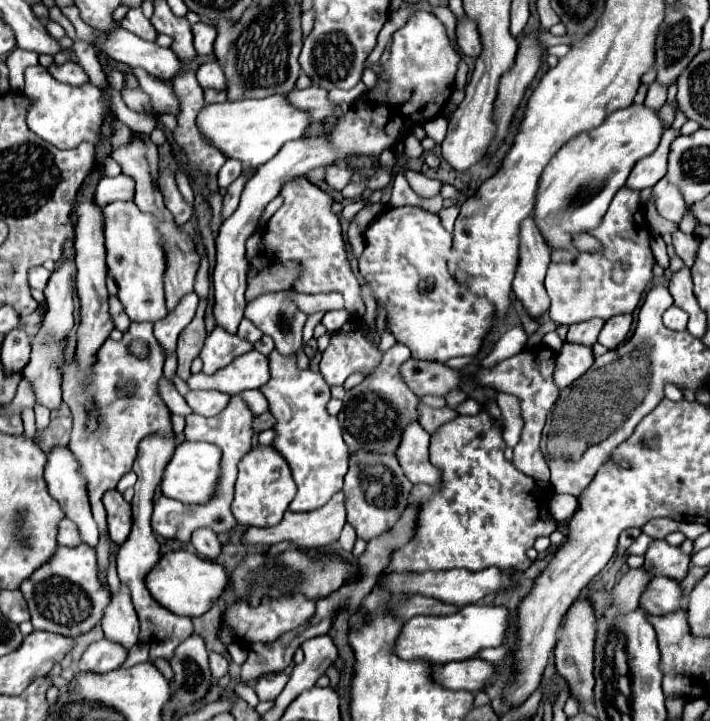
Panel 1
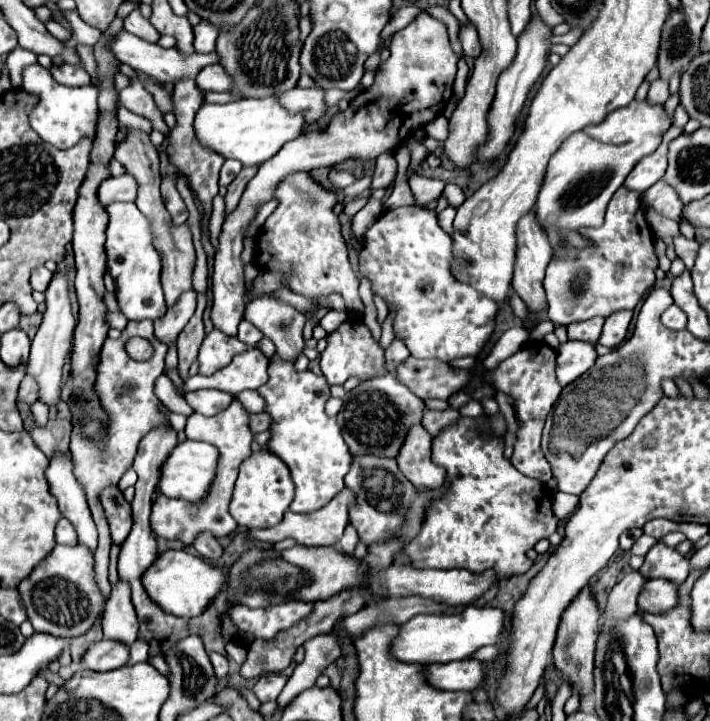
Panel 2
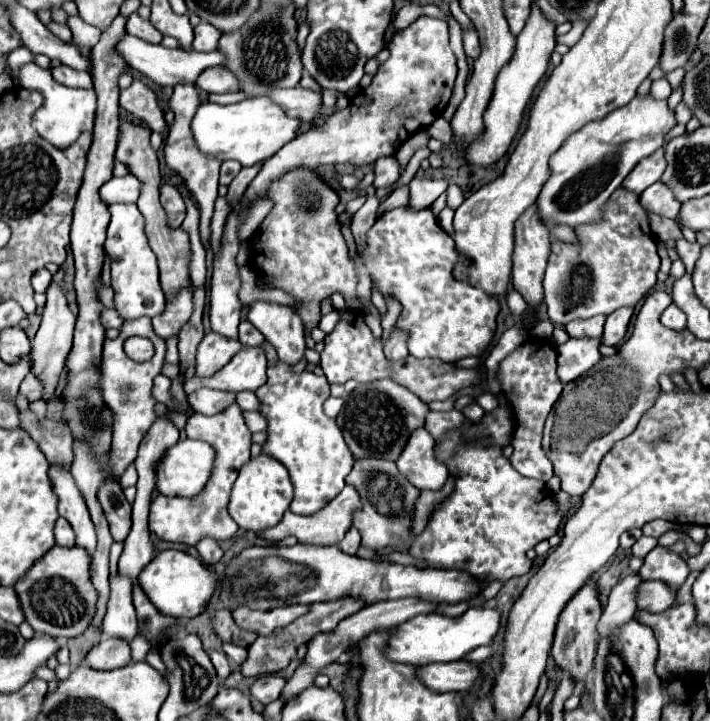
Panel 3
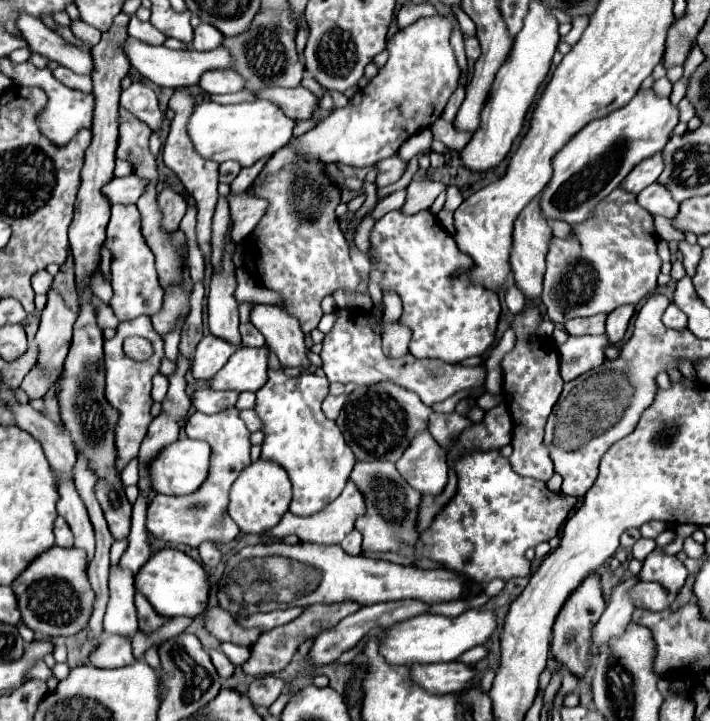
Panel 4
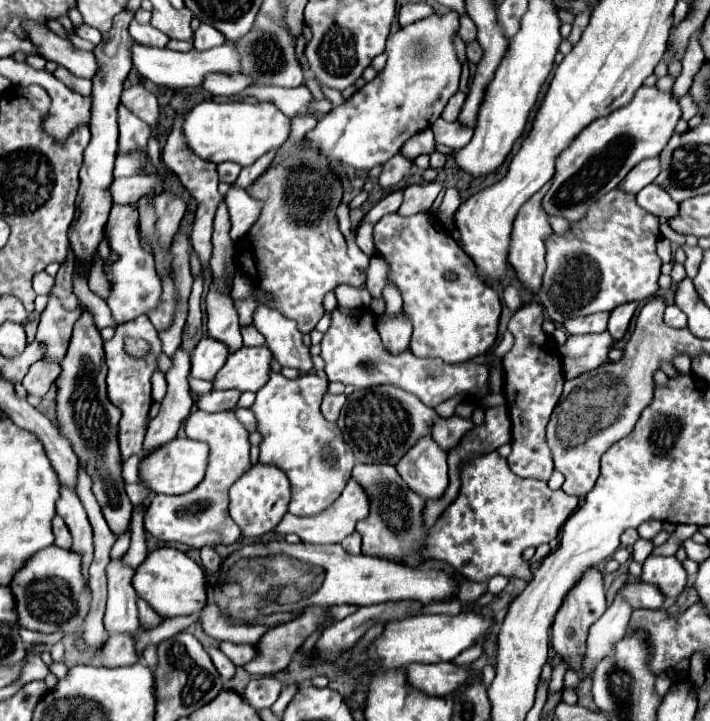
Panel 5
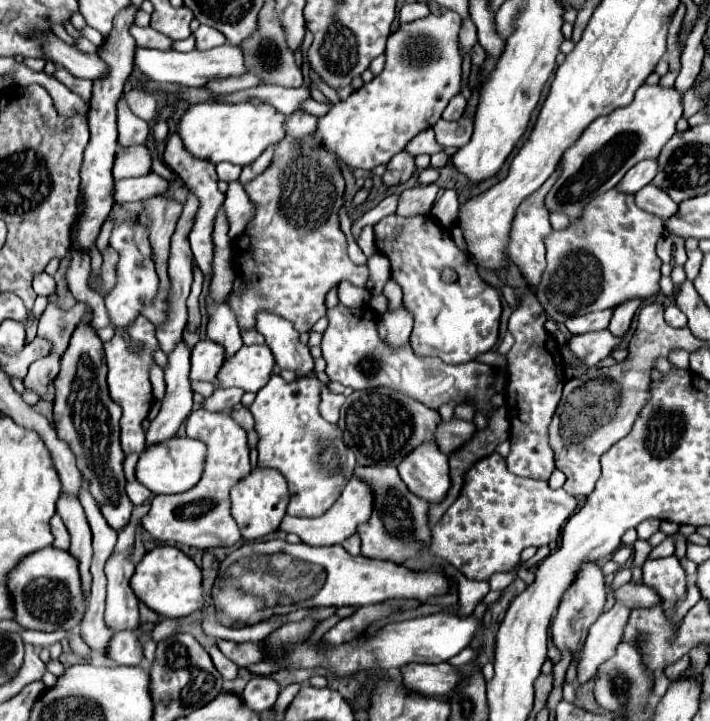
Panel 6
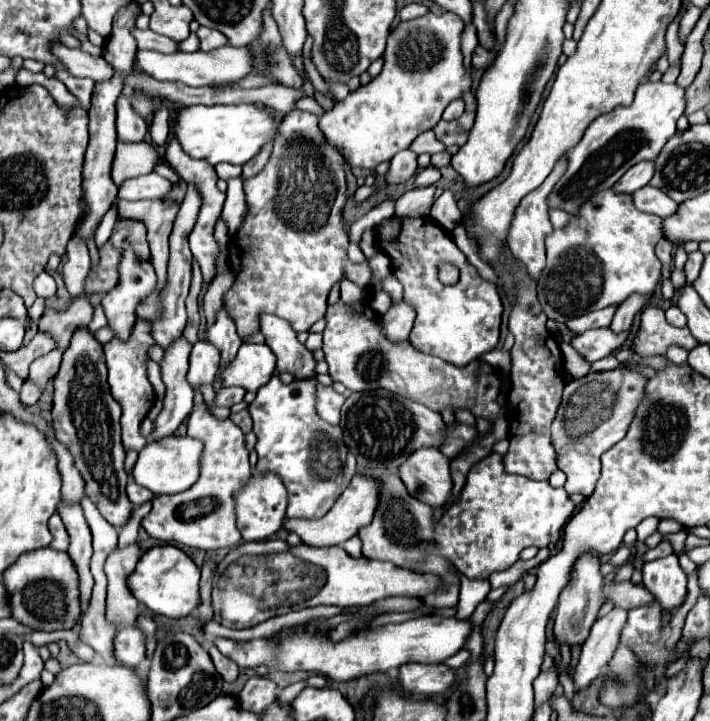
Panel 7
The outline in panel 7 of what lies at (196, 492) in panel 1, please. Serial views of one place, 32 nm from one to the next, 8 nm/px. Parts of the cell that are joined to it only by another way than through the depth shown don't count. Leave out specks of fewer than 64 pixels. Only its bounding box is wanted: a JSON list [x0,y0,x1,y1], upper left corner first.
[130,436,202,496]

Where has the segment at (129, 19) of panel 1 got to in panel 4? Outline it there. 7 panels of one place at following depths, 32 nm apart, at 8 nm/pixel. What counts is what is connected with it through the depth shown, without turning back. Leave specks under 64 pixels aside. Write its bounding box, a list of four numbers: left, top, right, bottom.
[128,16,166,46]

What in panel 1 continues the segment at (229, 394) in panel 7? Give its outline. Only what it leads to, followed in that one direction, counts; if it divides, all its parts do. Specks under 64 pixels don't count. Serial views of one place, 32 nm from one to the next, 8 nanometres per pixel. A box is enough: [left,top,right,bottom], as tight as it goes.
[186,390,230,416]

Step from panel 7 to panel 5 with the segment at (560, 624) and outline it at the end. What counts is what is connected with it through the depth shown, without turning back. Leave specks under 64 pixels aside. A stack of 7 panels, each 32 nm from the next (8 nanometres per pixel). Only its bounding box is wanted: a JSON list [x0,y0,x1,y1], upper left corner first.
[552,568,606,670]

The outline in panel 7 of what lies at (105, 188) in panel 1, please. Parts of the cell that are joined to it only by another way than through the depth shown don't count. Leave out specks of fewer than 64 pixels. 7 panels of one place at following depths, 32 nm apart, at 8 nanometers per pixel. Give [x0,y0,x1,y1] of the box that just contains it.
[118,172,172,200]

